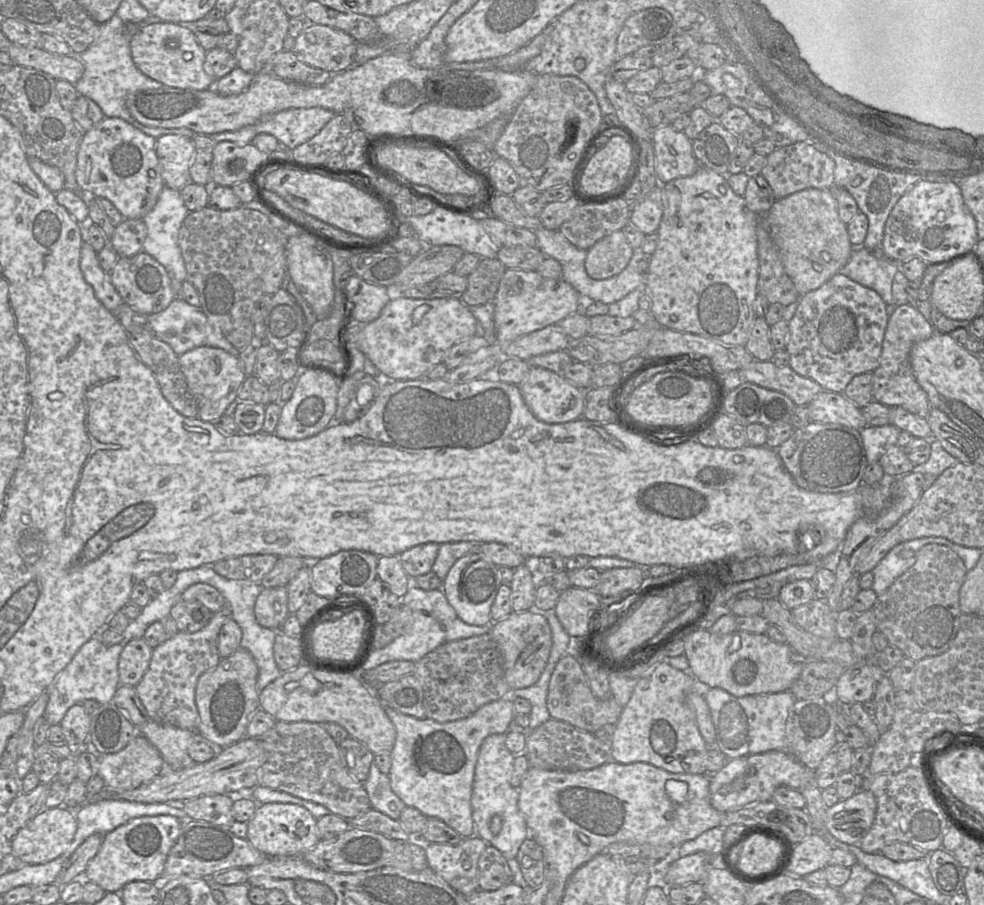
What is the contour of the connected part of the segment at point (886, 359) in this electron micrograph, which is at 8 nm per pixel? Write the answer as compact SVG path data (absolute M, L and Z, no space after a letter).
M910 304L889 305L889 318L886 326L882 352L878 367L871 372L873 401L890 408L902 407L905 410L927 419L931 404L926 392L919 385L910 362L913 345L930 338L936 331L917 309Z

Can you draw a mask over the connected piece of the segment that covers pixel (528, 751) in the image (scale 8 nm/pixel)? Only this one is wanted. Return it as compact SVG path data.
M552 718L530 731L524 754L530 767L543 770L589 770L612 760L611 743L605 743L593 733L581 731L568 723Z

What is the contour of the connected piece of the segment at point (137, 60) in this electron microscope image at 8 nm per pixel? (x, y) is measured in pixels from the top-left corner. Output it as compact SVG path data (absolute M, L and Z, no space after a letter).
M153 22L140 26L130 40L135 66L146 76L164 86L181 89L206 90L213 88L215 79L203 67L206 51L190 29L170 22Z

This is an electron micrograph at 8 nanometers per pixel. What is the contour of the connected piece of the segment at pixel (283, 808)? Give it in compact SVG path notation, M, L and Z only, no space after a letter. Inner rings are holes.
M258 804L253 817L247 822L247 840L268 858L301 857L320 841L317 819L297 804Z

